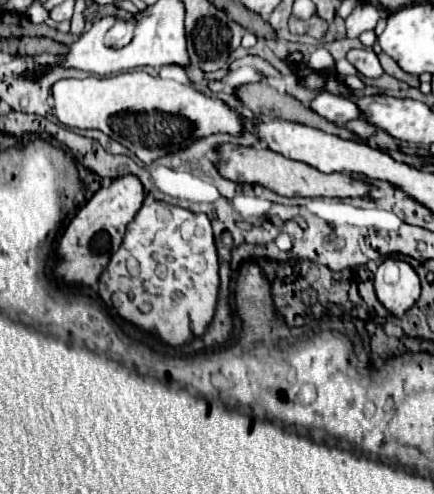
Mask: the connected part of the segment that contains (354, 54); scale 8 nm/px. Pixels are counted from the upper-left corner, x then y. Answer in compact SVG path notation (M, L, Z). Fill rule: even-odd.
M348 50L346 60L366 78L378 78L384 70L380 68L378 56L372 50Z

